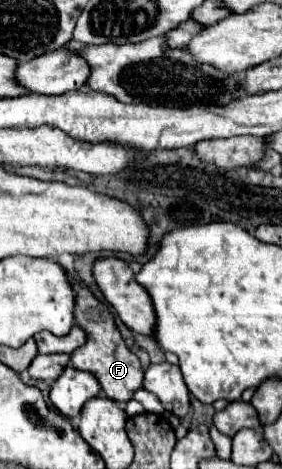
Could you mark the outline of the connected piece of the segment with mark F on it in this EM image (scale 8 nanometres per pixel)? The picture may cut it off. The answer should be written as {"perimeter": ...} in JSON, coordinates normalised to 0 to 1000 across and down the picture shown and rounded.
{"perimeter":[[[234,580],[234,584],[248,593],[248,606],[255,606],[262,631],[270,631],[270,657],[262,657],[270,695],[284,695],[305,708],[305,733],[248,755],[255,780],[333,797],[383,849],[397,849],[411,857],[454,857],[468,849],[475,832],[489,832],[504,823],[511,789],[496,780],[496,768],[482,763],[482,755],[468,755],[447,742],[383,652],[362,648],[348,635],[333,635],[333,627],[312,614],[298,614],[291,601],[270,597],[255,580]]]}

